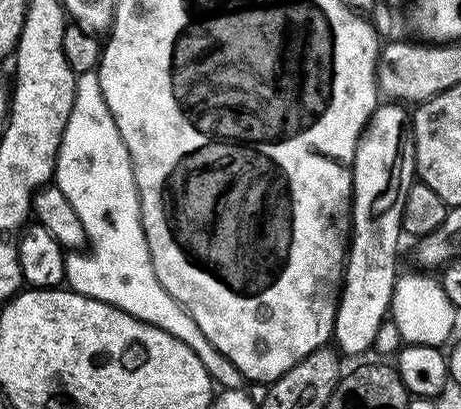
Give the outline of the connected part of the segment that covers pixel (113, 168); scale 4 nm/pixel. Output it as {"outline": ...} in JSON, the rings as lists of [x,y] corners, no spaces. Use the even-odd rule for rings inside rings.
{"outline":[[[96,73],[77,75],[73,107],[67,120],[67,128],[61,137],[61,146],[57,150],[55,185],[63,192],[63,196],[77,213],[85,229],[88,245],[90,247],[93,245],[93,251],[90,254],[73,252],[66,257],[65,282],[68,289],[88,298],[111,304],[155,328],[163,328],[163,332],[175,336],[175,340],[183,340],[183,344],[187,344],[187,348],[191,348],[191,352],[195,352],[195,356],[203,360],[203,368],[207,368],[211,380],[221,390],[245,390],[247,379],[243,376],[243,372],[239,372],[239,368],[235,368],[235,364],[231,364],[231,360],[227,360],[227,356],[223,356],[223,352],[219,352],[219,348],[215,348],[215,344],[211,344],[207,336],[203,336],[203,332],[195,324],[189,312],[169,295],[167,288],[163,288],[163,284],[159,284],[155,276],[155,268],[151,264],[149,255],[149,245],[141,223],[141,201],[137,195],[133,165],[129,159],[123,136],[107,108],[107,102],[103,100],[103,92],[99,88]]]}

